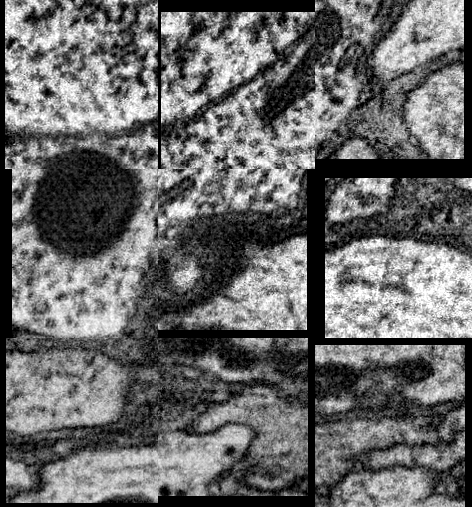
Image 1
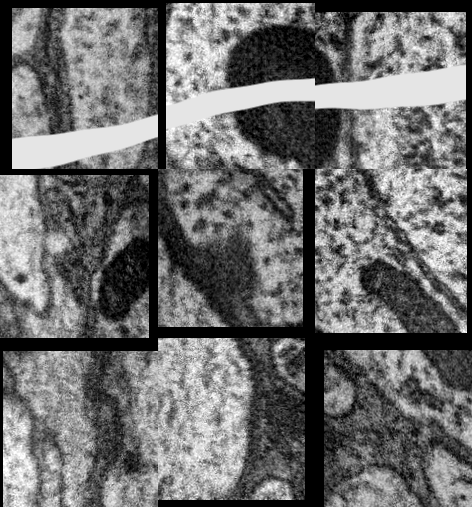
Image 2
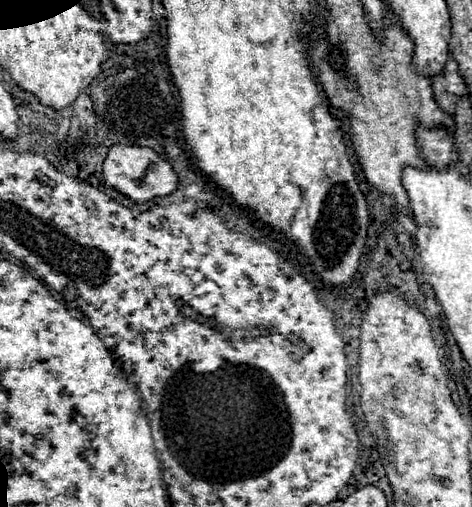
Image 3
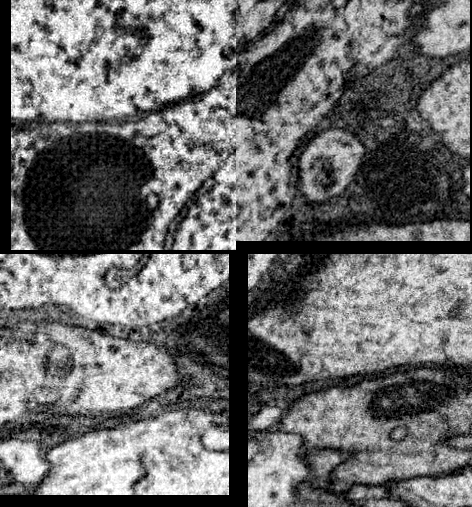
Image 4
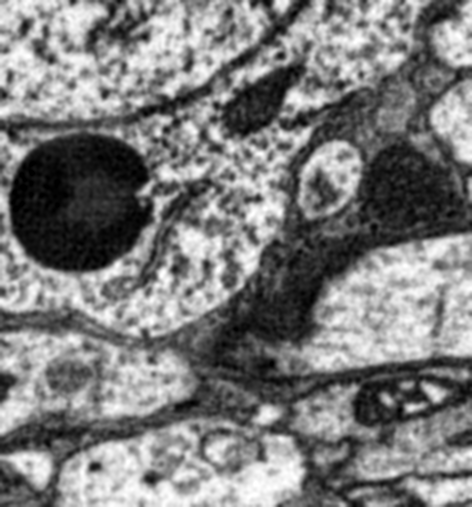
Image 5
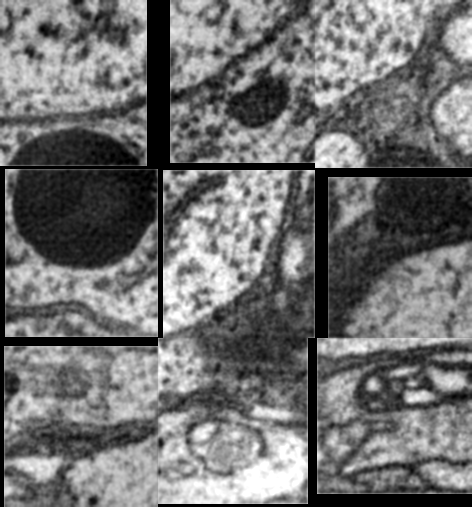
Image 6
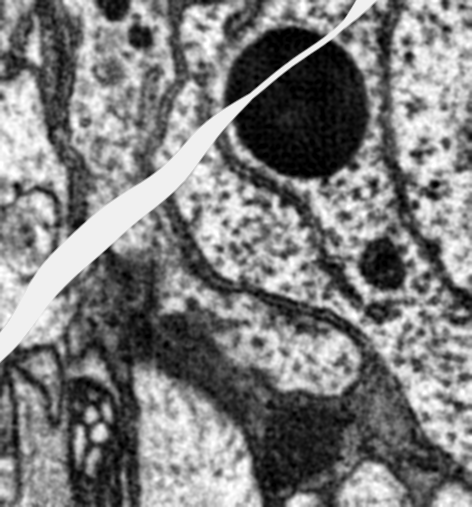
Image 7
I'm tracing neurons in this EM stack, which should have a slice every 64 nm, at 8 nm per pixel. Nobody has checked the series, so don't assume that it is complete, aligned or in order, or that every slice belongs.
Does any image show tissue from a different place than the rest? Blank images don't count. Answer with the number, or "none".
none

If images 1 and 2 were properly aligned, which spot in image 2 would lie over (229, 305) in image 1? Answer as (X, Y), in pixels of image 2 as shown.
(166, 263)

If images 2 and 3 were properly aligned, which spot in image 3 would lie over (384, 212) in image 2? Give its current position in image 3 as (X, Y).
(98, 334)

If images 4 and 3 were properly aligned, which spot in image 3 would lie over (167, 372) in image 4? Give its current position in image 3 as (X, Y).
(378, 282)

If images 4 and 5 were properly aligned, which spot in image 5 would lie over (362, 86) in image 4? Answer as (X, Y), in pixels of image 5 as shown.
(364, 99)

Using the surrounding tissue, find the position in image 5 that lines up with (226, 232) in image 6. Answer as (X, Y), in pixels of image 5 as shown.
(221, 232)

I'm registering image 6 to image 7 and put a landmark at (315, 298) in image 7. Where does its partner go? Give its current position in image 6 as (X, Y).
(280, 176)

